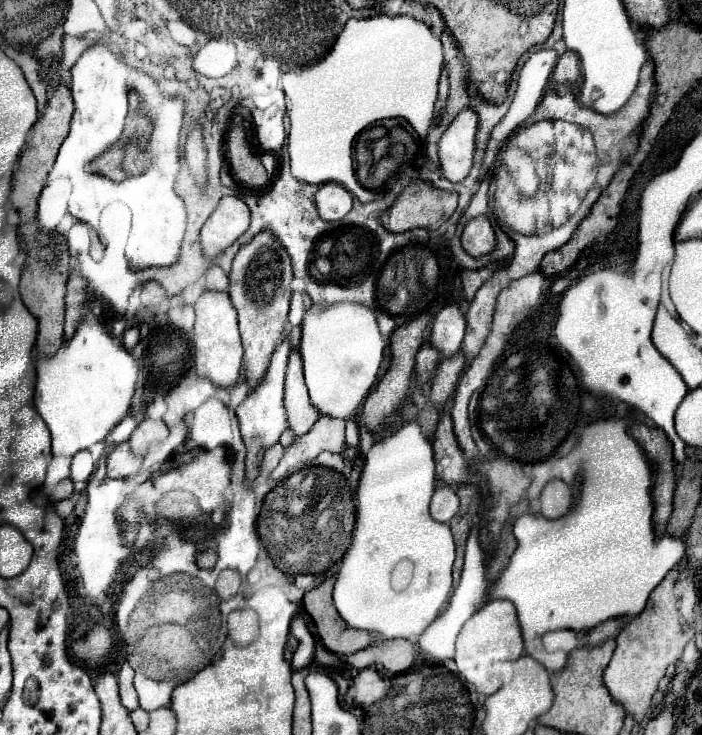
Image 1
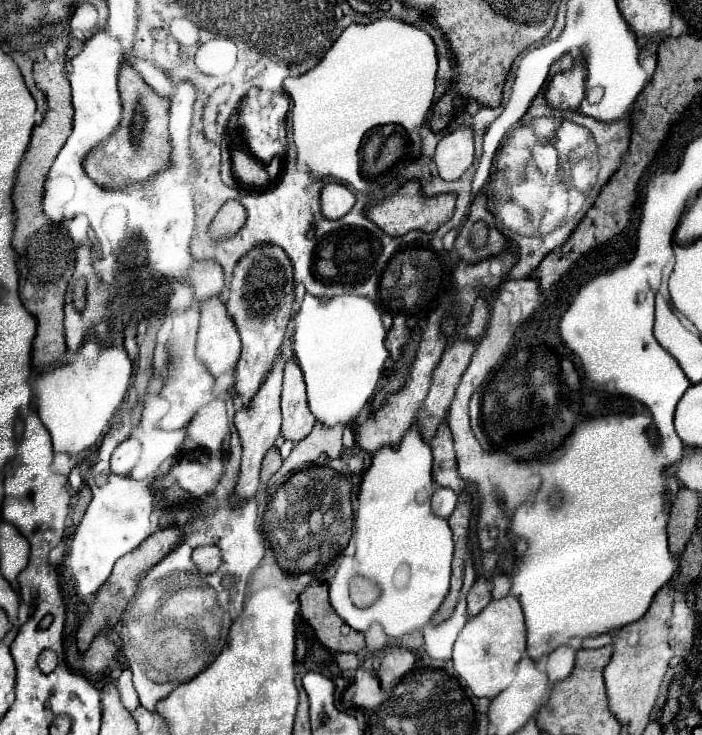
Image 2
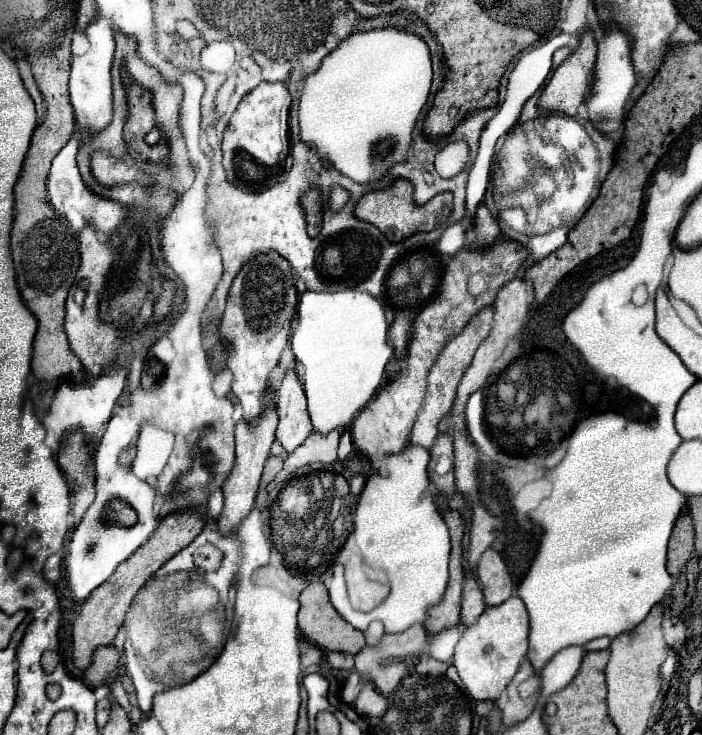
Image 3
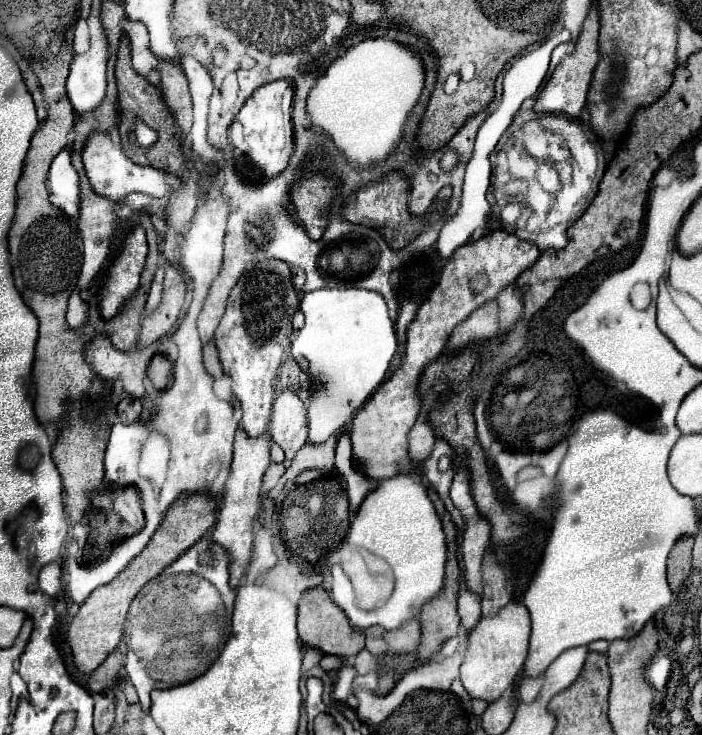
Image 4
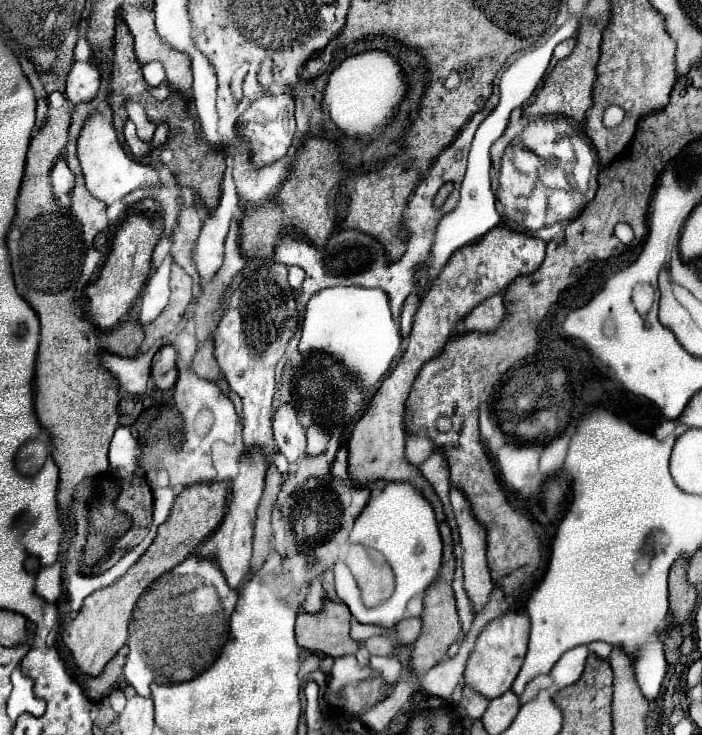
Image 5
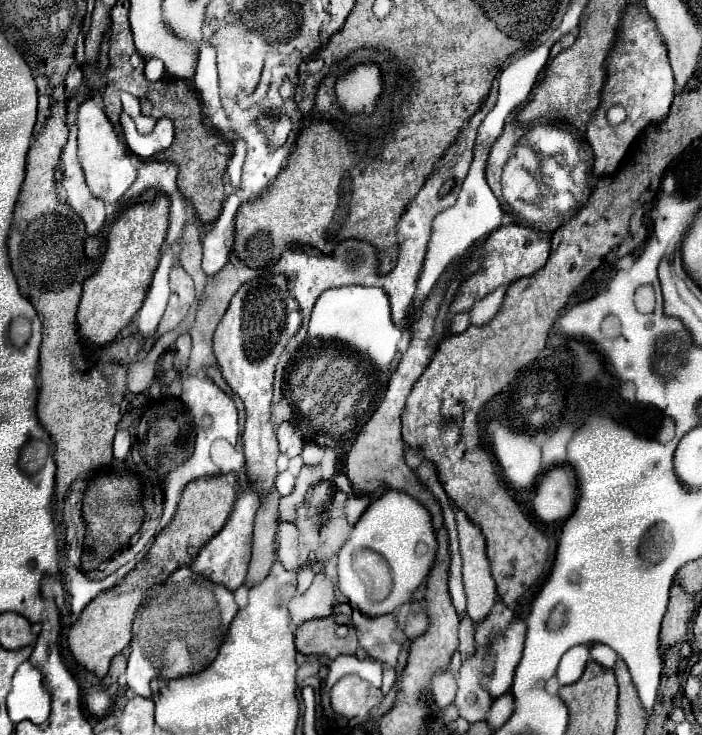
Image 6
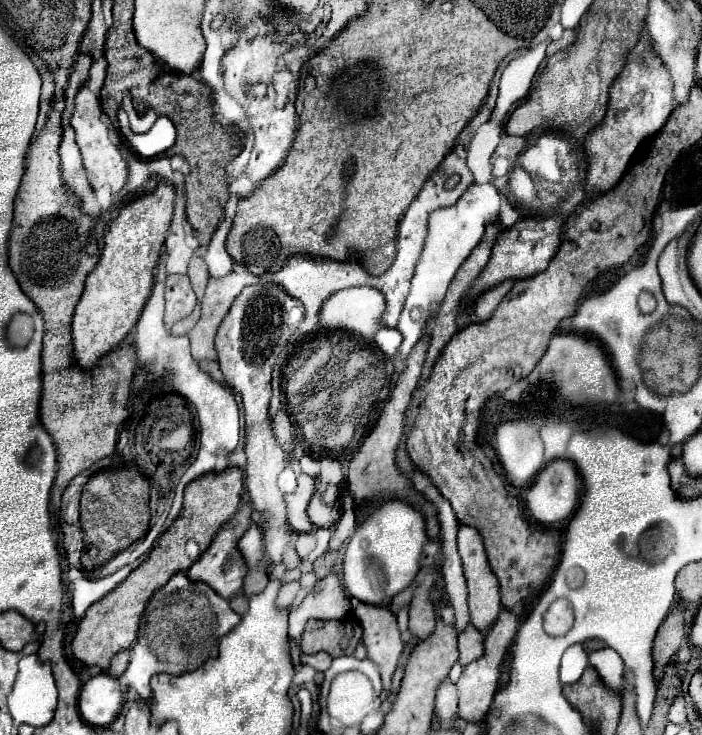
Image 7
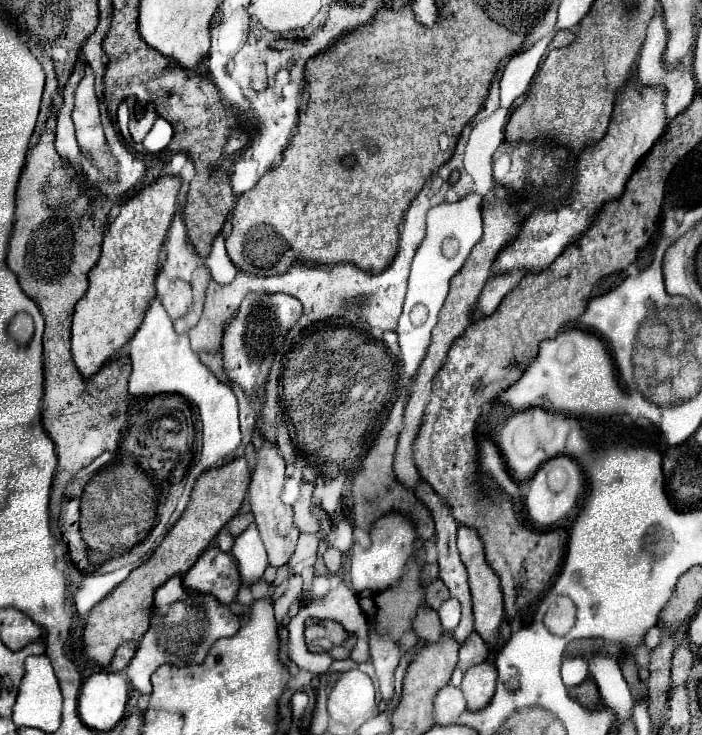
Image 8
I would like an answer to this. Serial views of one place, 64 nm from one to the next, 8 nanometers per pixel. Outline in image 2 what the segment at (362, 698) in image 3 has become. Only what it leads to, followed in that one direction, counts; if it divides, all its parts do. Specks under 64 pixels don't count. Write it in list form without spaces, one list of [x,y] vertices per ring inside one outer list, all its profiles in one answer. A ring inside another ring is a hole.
[[[360,666],[356,670],[356,678],[354,678],[354,686],[356,686],[356,694],[354,694],[354,704],[360,710],[378,710],[380,704],[386,698],[386,692],[380,688],[378,678],[374,676],[374,672],[370,668]]]

